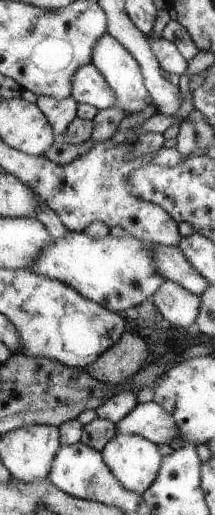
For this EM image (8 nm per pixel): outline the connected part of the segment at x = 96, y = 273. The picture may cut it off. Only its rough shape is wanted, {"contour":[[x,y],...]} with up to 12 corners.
{"contour":[[125,234],[53,239],[32,265],[113,312],[167,281]]}

